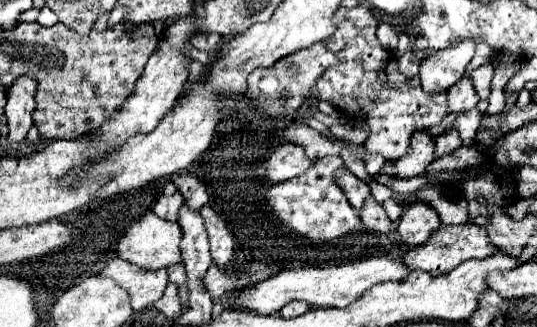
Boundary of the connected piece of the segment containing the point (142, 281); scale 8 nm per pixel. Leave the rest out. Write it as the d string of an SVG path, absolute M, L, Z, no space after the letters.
M118 257L106 263L106 267L100 271L100 277L110 277L122 289L126 289L134 311L142 311L144 307L158 301L164 293L164 287L168 285L166 269L144 271L136 269L136 265L128 265L128 261L120 261Z

